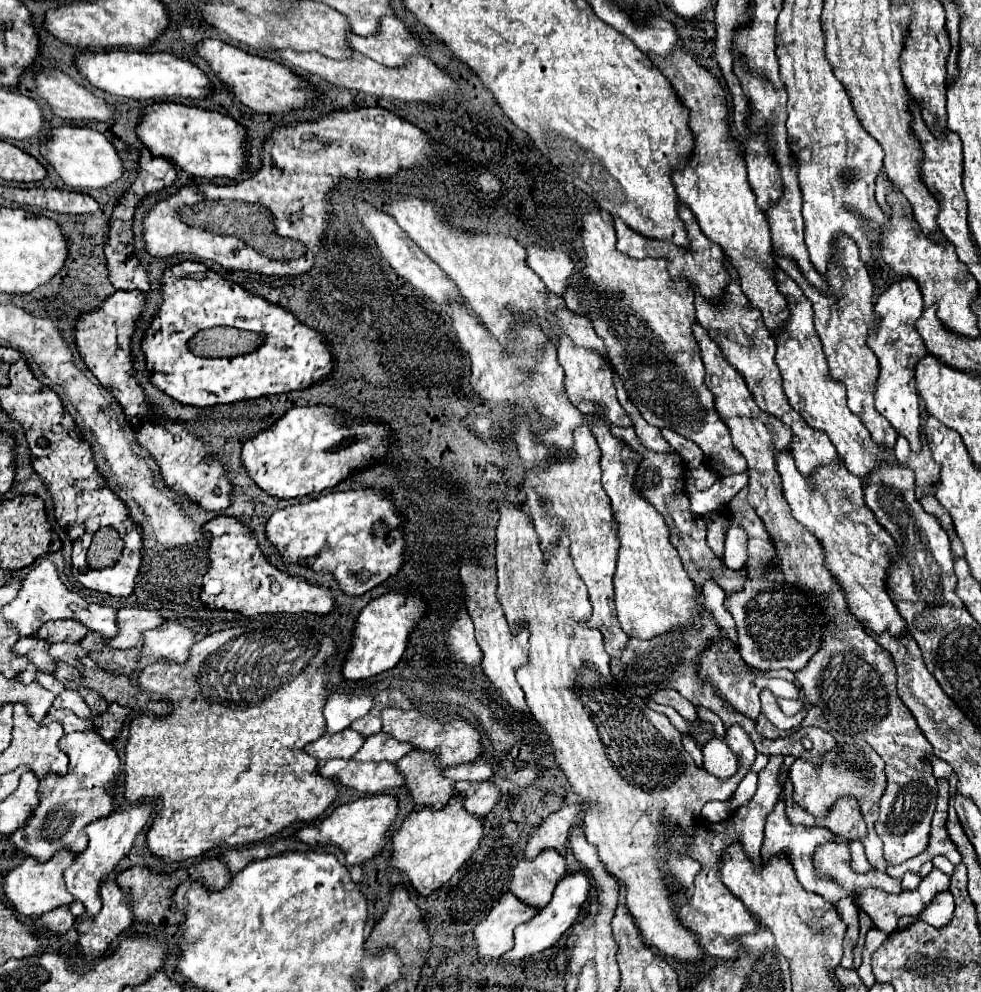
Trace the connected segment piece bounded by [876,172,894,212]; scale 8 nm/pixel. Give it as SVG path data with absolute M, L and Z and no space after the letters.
M882 172L880 176L878 176L878 182L876 182L876 200L878 200L878 204L880 204L880 208L886 212L886 210L890 210L888 208L888 204L886 204L886 194L890 192L894 188L894 184L886 178L886 174Z

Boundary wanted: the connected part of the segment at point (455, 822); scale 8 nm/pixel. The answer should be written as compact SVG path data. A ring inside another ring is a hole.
M454 796L442 810L422 808L402 822L402 826L392 834L388 866L404 872L420 896L430 896L430 892L438 890L464 862L470 860L472 852L478 850L482 834L482 820L466 812L462 798Z

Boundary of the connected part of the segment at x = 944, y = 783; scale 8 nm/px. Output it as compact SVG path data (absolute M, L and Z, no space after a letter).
M938 780L938 806L936 806L936 812L934 812L934 820L932 820L932 832L930 832L930 844L928 848L906 860L904 864L900 866L888 866L890 870L890 876L898 878L898 876L904 876L904 872L912 870L912 872L918 872L920 866L936 856L946 856L954 866L960 864L960 854L956 850L956 846L950 842L948 834L946 834L946 814L948 814L948 780Z

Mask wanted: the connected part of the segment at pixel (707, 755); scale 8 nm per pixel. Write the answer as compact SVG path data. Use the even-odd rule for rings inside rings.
M714 738L704 746L704 768L718 778L730 778L738 770L738 758L722 738Z

